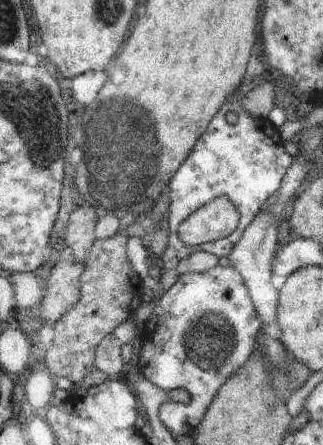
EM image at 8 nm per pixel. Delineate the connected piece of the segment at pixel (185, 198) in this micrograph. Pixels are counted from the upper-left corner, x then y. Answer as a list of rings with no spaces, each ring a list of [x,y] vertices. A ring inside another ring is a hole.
[[[238,86],[226,102],[218,109],[208,128],[201,134],[184,159],[180,168],[172,175],[168,184],[170,205],[166,216],[169,230],[165,251],[158,262],[168,269],[176,269],[177,264],[191,254],[204,251],[214,256],[228,257],[234,245],[242,236],[242,231],[252,222],[256,213],[265,204],[271,202],[281,187],[284,175],[292,164],[293,156],[286,153],[280,131],[266,118],[254,116],[242,106],[241,101],[248,90]],[[227,112],[238,114],[238,122],[229,124],[225,120]],[[227,196],[239,212],[239,223],[236,230],[226,238],[198,246],[186,246],[178,238],[178,225],[195,210],[208,204],[213,198]]]

